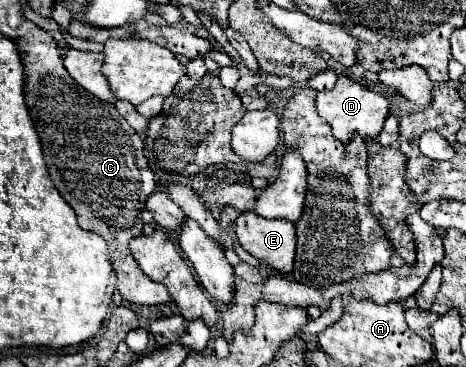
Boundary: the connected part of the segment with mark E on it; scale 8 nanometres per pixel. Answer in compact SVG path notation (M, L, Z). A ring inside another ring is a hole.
M240 213L236 219L236 235L240 245L254 255L260 263L270 265L276 273L290 273L294 267L294 255L296 255L296 225L288 219L264 219L250 213Z

